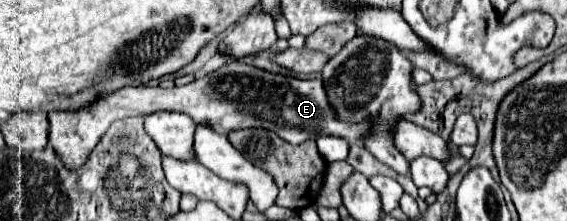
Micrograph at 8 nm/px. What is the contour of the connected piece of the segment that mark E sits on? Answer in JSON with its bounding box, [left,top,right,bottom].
[49,62,367,172]

